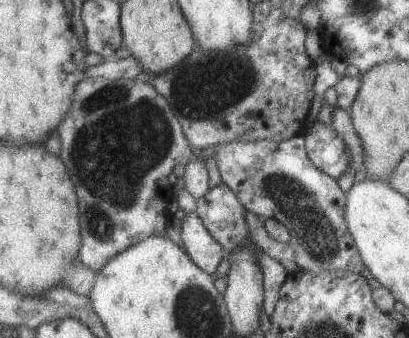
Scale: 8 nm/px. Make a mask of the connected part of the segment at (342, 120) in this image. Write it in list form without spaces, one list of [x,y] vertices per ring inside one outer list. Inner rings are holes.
[[[336,107],[334,113],[332,113],[332,129],[344,141],[344,145],[348,149],[348,155],[350,155],[350,163],[348,163],[346,173],[338,177],[338,187],[344,193],[348,193],[348,189],[352,187],[352,181],[354,181],[356,173],[360,169],[364,169],[364,145],[362,145],[362,139],[354,131],[350,113],[344,111],[344,109],[340,109],[340,107]]]

